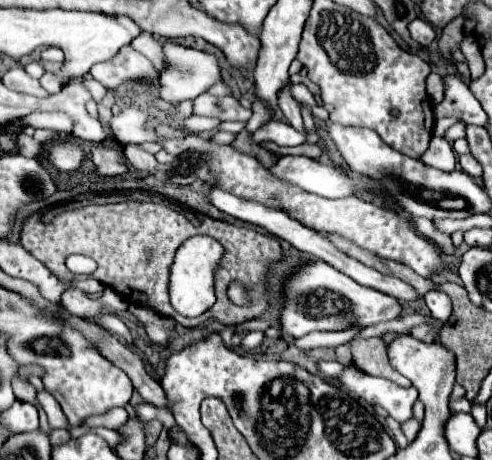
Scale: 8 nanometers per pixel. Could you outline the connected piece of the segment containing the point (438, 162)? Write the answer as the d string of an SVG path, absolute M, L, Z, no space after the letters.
M432 137L428 151L420 161L430 167L438 167L442 171L452 171L456 167L456 153L444 137Z

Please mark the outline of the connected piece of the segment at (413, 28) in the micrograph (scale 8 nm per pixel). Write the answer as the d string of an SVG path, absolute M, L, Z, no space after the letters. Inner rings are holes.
M418 17L408 25L408 31L410 31L412 39L418 41L420 45L424 45L424 47L428 47L428 45L436 39L436 31L434 31L434 27L432 27L428 21L418 19Z

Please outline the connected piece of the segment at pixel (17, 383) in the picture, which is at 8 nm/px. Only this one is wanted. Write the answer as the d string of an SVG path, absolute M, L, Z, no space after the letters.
M14 377L12 387L14 387L14 393L16 393L18 399L28 401L28 403L34 403L38 409L42 409L42 405L40 405L38 399L36 399L36 389L34 389L30 383L24 383L20 377Z

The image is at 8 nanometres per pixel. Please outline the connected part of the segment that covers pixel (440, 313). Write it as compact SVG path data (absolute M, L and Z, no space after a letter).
M432 289L424 295L424 301L432 313L432 317L440 319L440 321L446 321L450 317L450 311L452 311L452 303L450 303L450 297L442 291L442 289Z

